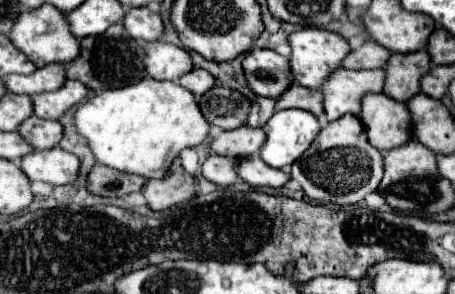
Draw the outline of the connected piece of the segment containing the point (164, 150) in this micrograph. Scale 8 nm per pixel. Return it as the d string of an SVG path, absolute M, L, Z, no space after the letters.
M152 77L90 97L76 109L74 127L76 133L88 141L100 165L144 179L162 179L174 157L178 157L182 149L202 143L210 129L196 97L188 89L176 81L156 81Z

